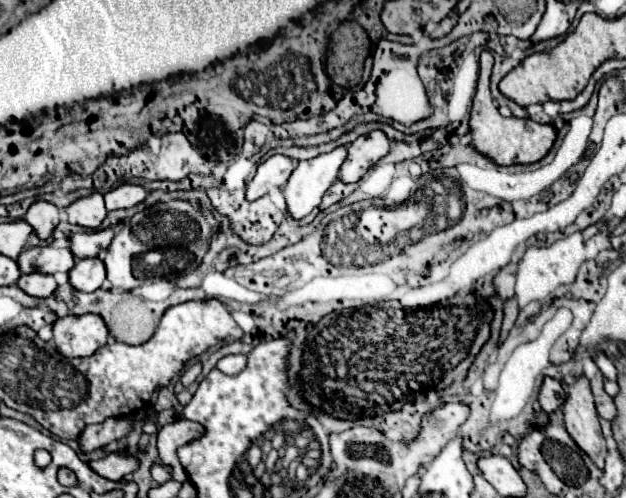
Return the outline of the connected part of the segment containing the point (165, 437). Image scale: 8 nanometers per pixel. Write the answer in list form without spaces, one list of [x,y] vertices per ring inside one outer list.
[[[180,419],[177,424],[168,424],[159,430],[157,433],[159,458],[165,466],[173,470],[173,478],[179,478],[177,448],[191,444],[191,440],[199,440],[204,432],[201,424],[186,419]]]

